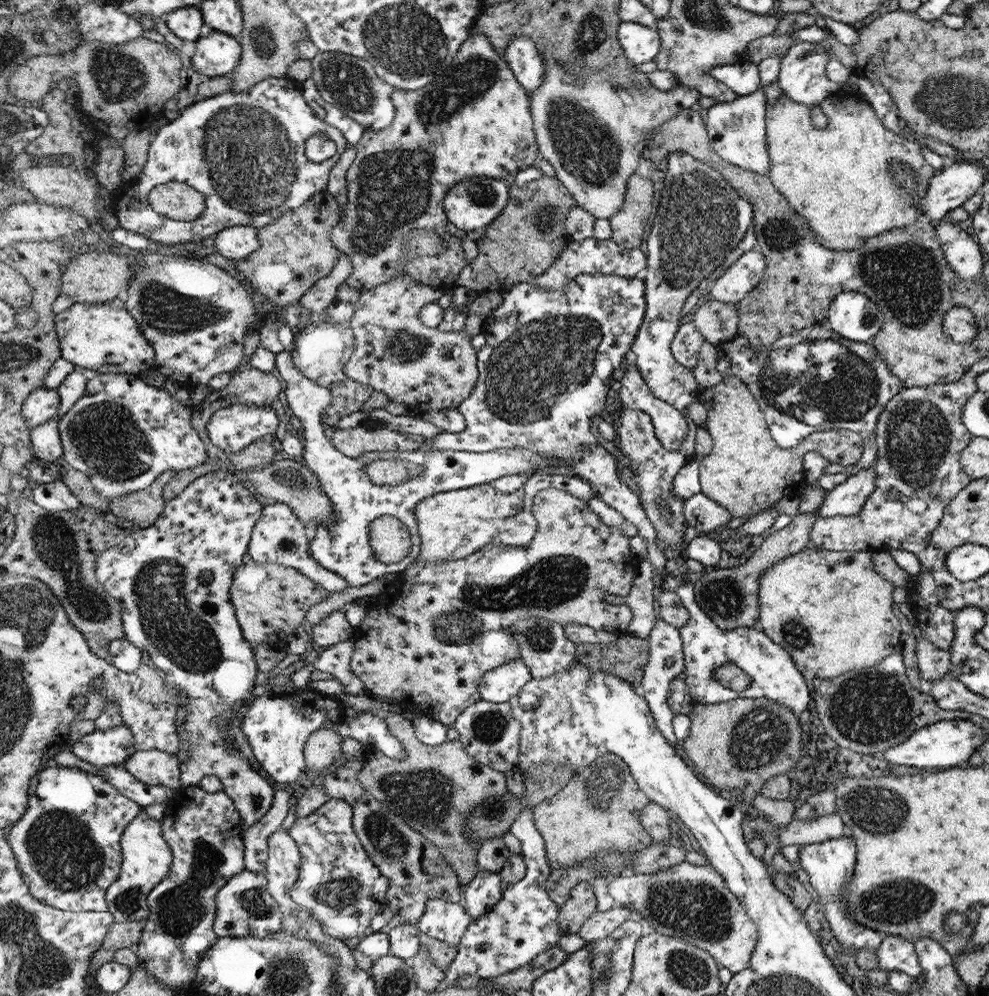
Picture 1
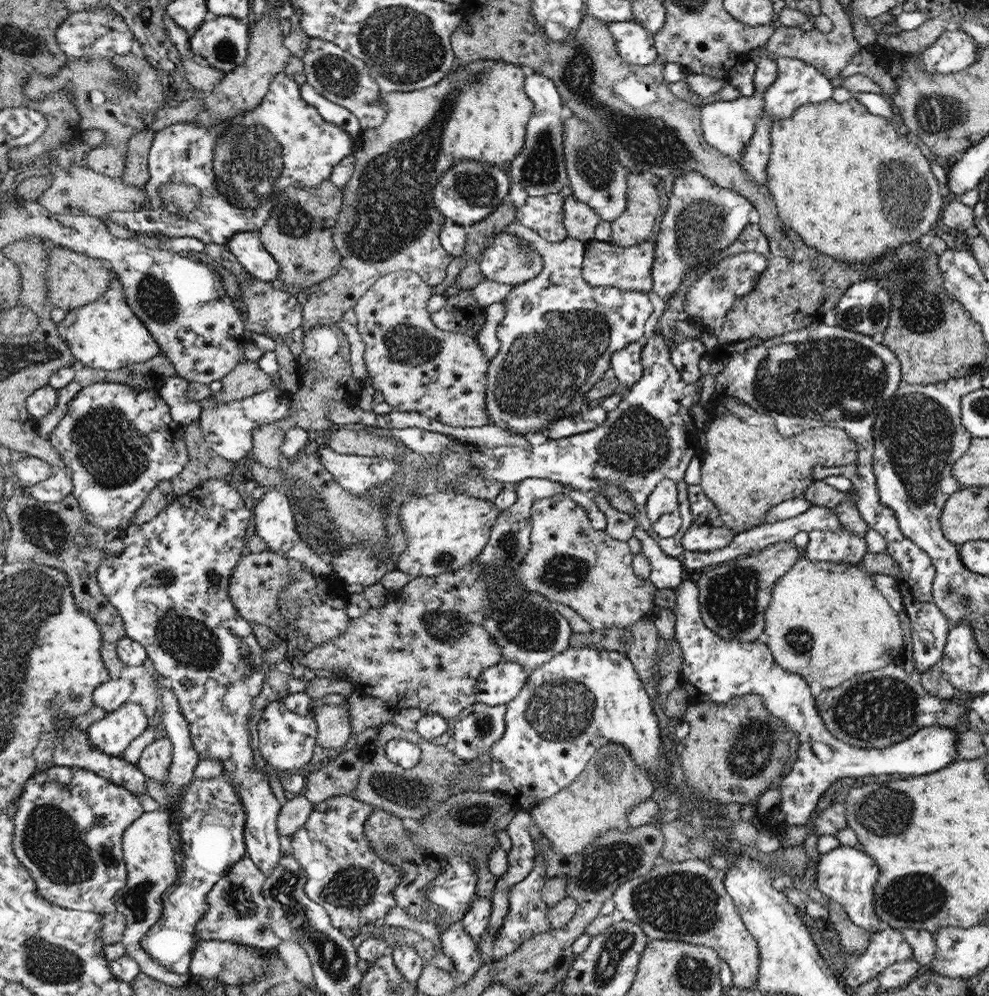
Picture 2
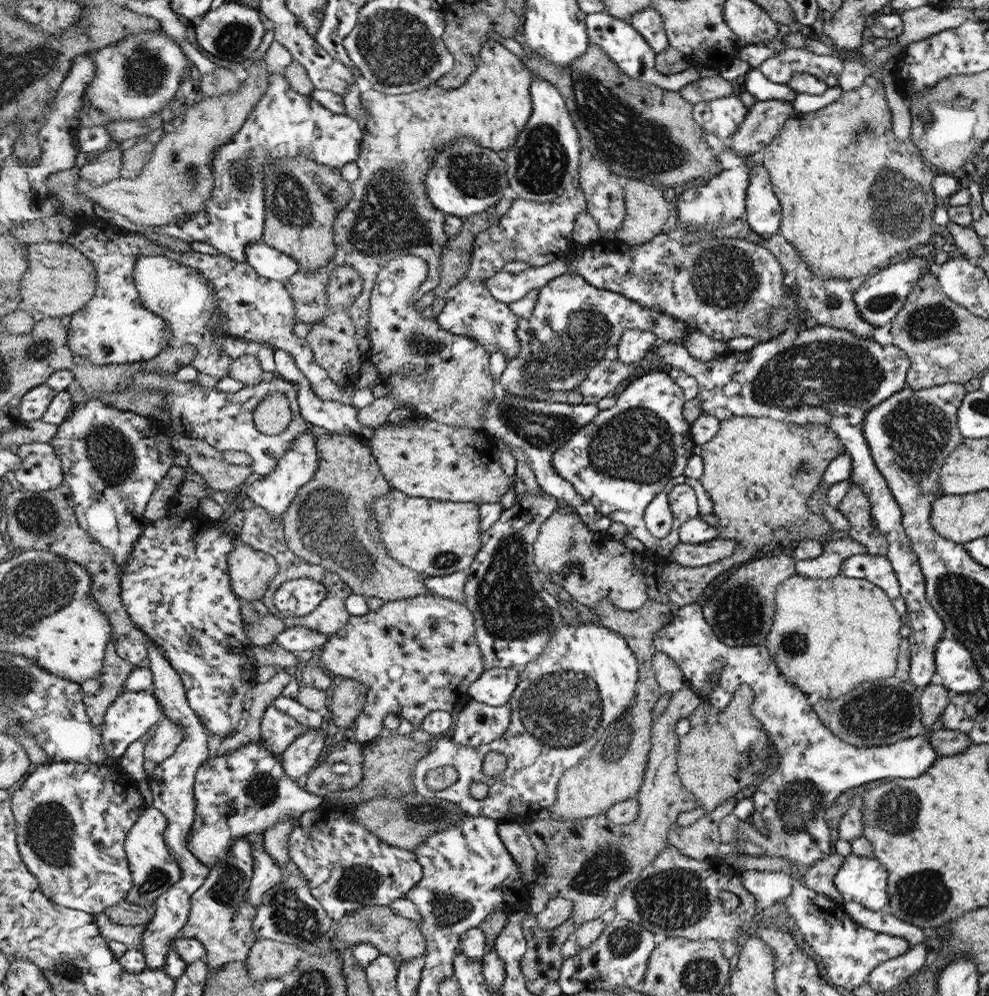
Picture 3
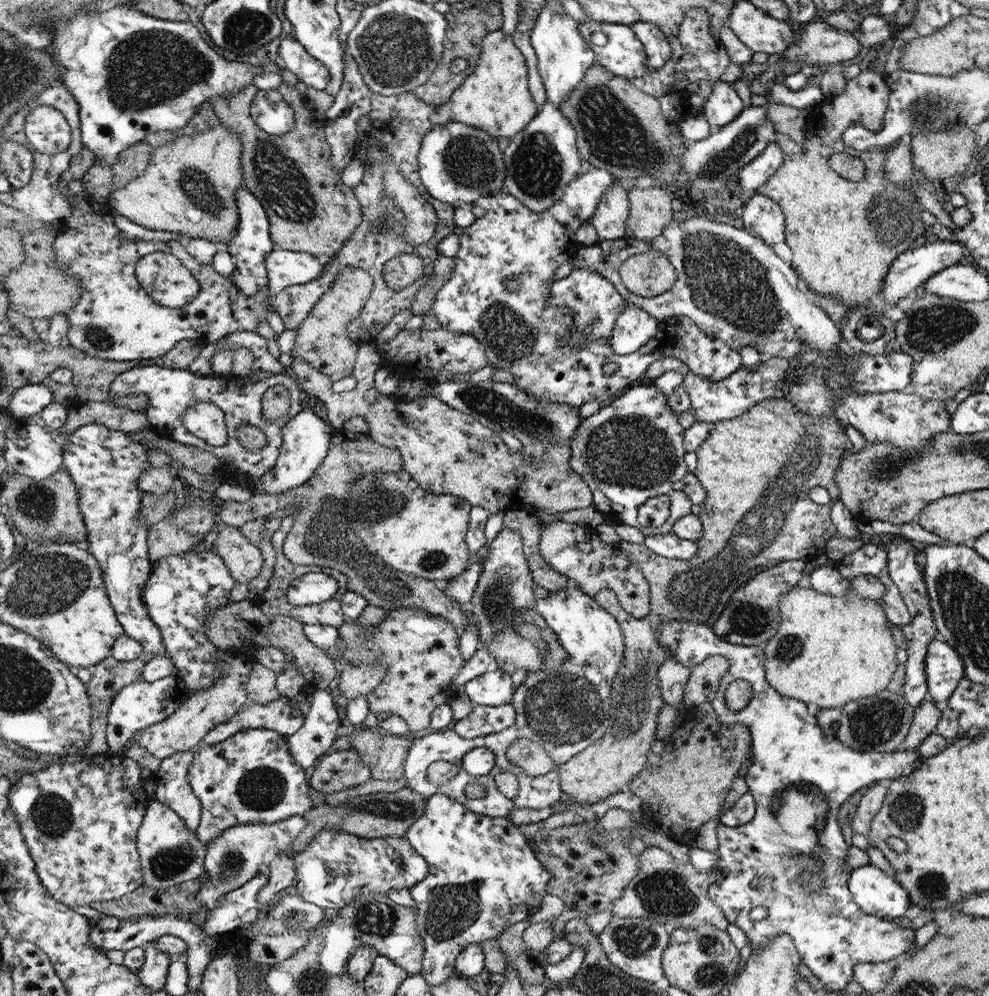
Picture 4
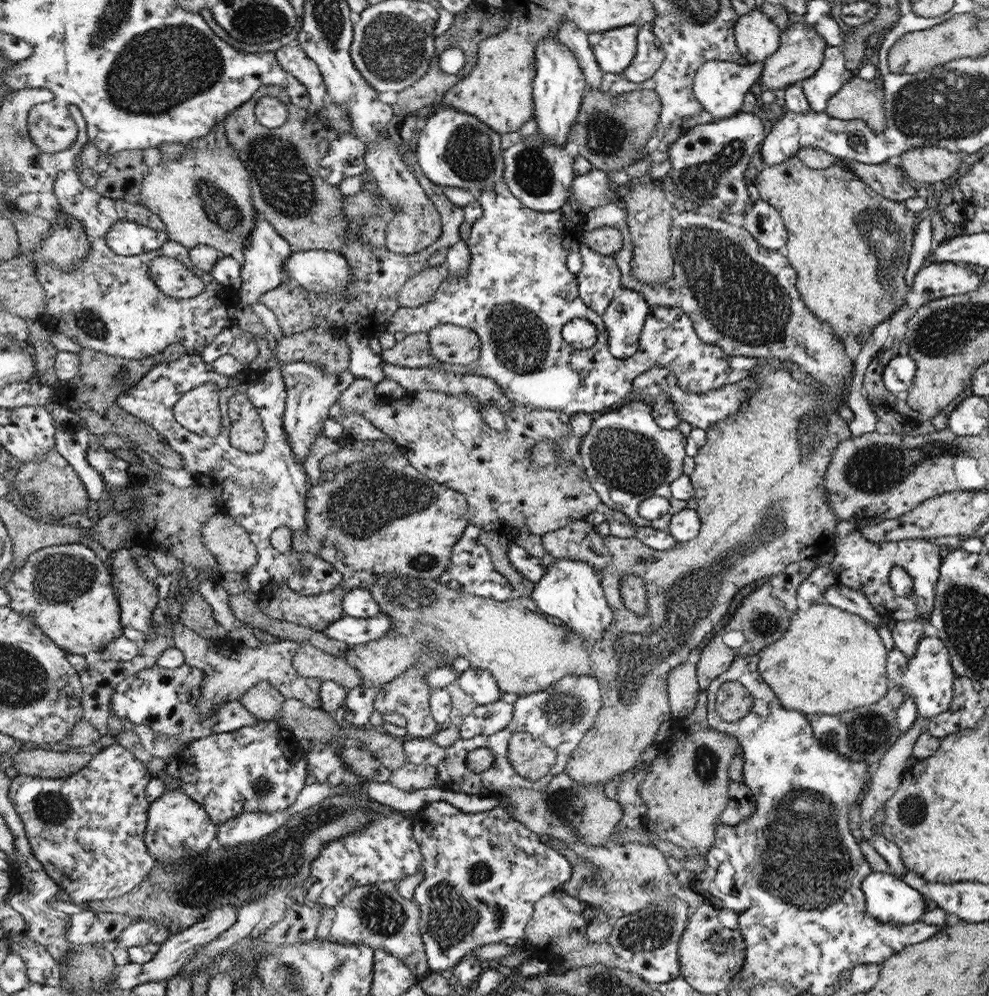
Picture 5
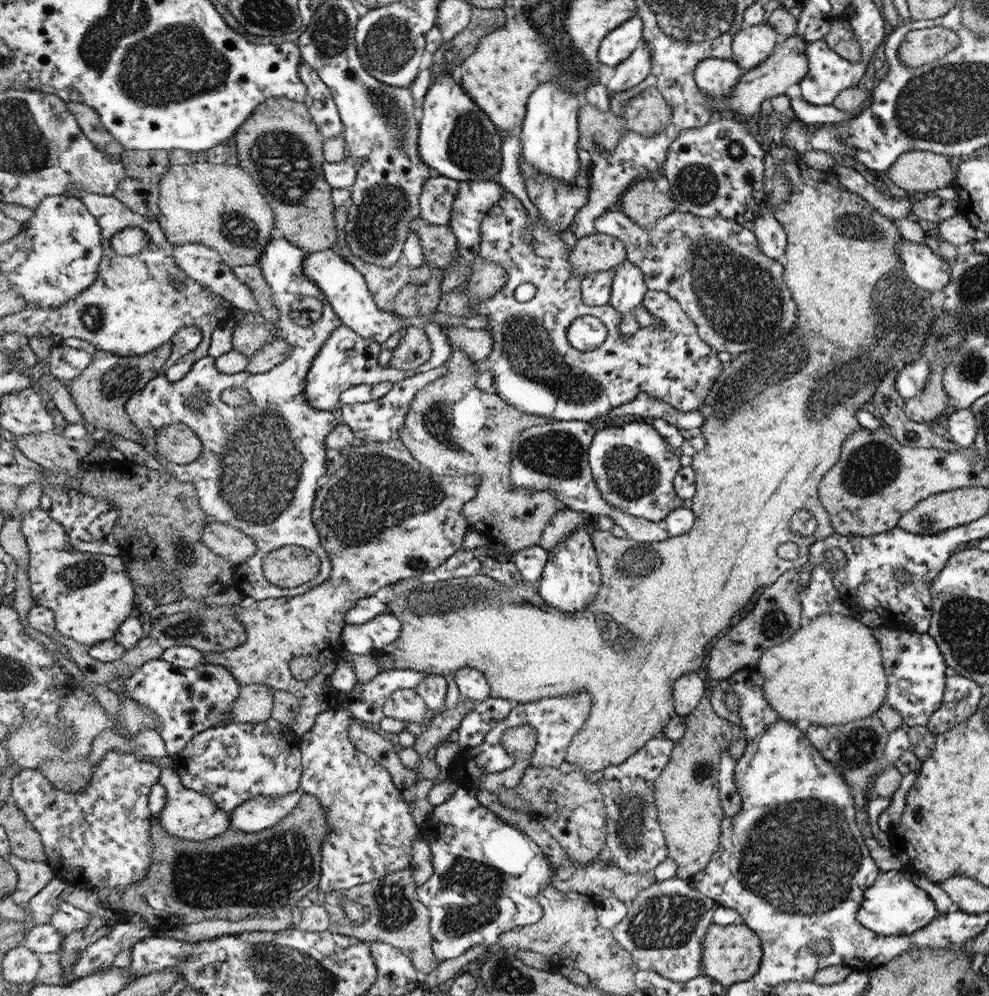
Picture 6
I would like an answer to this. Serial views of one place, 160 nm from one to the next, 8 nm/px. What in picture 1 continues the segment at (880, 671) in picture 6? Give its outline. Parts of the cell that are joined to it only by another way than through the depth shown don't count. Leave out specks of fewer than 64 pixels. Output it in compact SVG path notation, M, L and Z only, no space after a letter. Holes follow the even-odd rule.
M809 546L792 557L788 556L786 560L780 560L778 564L772 564L768 568L768 572L763 574L761 579L761 611L757 627L761 632L771 637L776 644L788 648L787 651L791 653L792 660L795 660L795 664L800 665L800 668L813 670L816 677L836 678L848 670L874 666L886 659L887 656L894 655L897 650L901 650L900 622L892 612L892 590L894 590L892 584L886 578L882 578L878 572L874 572L870 552L830 552L828 550L816 550Z

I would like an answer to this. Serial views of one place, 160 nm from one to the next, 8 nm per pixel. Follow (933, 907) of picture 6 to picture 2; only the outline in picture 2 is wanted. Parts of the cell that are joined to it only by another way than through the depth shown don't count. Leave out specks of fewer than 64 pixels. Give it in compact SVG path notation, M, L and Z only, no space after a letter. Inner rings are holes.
M839 845L837 848L820 855L816 864L816 888L827 896L832 903L839 904L848 918L870 935L883 929L878 913L875 912L875 884L879 876L876 862L860 847Z

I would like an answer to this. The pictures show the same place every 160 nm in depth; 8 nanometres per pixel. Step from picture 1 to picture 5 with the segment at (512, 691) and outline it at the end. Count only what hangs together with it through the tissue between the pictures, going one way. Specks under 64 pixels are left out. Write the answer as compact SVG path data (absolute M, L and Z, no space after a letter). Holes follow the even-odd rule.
M471 666L464 671L458 678L458 684L479 705L492 704L504 698L504 692L500 692L495 676L478 667Z

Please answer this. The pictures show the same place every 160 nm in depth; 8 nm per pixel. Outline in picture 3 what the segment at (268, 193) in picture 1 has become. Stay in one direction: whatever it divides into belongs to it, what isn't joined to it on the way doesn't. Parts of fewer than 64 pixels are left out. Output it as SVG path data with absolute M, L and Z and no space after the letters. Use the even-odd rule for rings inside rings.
M283 73L272 74L269 81L270 87L246 118L240 132L232 136L230 144L224 144L215 152L212 162L215 188L210 192L212 200L208 200L208 214L192 214L186 222L180 220L157 227L136 224L126 216L99 205L95 206L96 216L134 233L152 231L175 236L186 242L205 242L235 261L247 263L246 248L262 240L266 228L265 164L301 154L314 156L320 164L339 169L345 164L354 163L362 154L365 132L363 124L354 118L332 113L314 97L308 98L291 90Z

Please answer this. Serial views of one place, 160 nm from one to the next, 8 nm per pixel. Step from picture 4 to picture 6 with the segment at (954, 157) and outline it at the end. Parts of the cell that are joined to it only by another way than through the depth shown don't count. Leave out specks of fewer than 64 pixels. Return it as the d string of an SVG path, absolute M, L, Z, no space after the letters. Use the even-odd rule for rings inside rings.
M910 151L900 155L894 166L886 172L889 184L901 194L911 194L913 192L937 191L948 187L955 178L952 171L951 157L933 153L930 151Z

